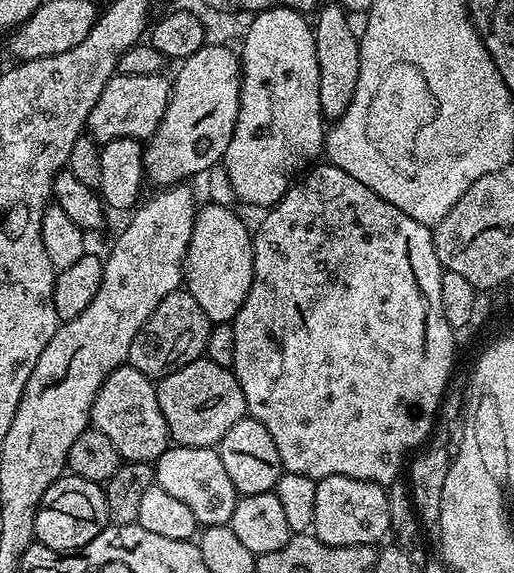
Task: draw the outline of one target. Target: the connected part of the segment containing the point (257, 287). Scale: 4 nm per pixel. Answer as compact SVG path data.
M329 163L315 164L305 176L295 180L281 201L269 206L265 213L266 218L259 223L258 229L256 225L252 233L252 287L248 287L248 299L244 299L232 322L236 331L236 359L232 368L234 378L244 391L247 414L264 423L268 435L272 435L285 472L315 479L348 475L352 479L375 481L378 485L389 487L399 480L401 473L398 472L401 469L403 472L406 452L416 448L429 435L434 416L438 413L438 404L442 401L442 392L446 389L446 380L450 377L450 368L454 365L456 333L450 328L448 319L444 319L444 307L440 307L440 279L444 270L434 250L431 226L416 223L416 219L404 215L400 207L388 203L388 199L380 199L376 191L352 179L348 171L340 171L340 167Z

